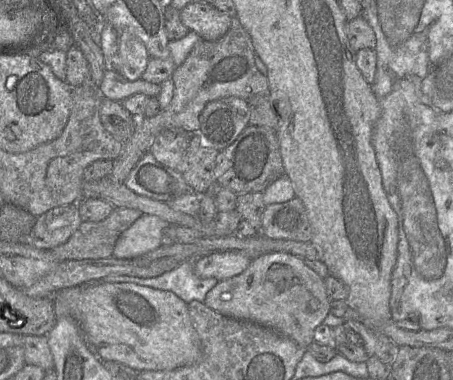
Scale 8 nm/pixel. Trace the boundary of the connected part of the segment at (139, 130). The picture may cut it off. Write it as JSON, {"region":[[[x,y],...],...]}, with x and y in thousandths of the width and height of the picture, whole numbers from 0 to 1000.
{"region":[[[525,45],[510,47],[501,87],[479,105],[442,105],[400,171],[386,176],[380,211],[384,247],[373,279],[338,308],[305,311],[296,350],[274,379],[263,411],[249,424],[247,453],[227,471],[272,482],[287,450],[362,337],[402,337],[415,350],[442,342],[442,303],[453,279],[472,263],[517,253],[547,266],[565,250],[594,250],[589,203],[570,182],[563,132],[547,84]]]}

